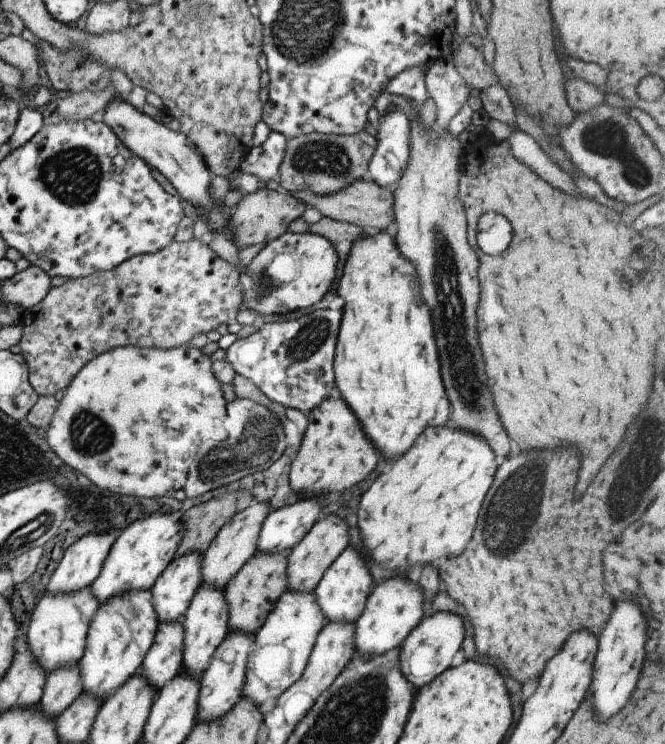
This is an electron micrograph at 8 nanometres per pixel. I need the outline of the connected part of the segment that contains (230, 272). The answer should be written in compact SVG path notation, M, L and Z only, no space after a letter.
M195 238L187 242L171 241L157 252L135 255L108 271L86 277L67 279L28 309L20 319L22 333L18 342L20 355L28 368L28 381L37 396L53 396L93 357L115 347L170 349L180 347L195 334L205 334L221 322L228 324L242 304L238 271L219 259L206 244Z

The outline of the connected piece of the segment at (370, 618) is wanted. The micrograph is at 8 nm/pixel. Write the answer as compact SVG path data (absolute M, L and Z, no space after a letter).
M408 575L389 577L374 585L368 594L364 609L354 622L354 650L362 655L380 655L399 647L402 640L422 619L423 600L426 598L422 588L410 581Z

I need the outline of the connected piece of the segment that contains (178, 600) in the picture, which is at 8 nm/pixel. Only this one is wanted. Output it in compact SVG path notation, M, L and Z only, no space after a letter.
M197 551L175 557L150 587L159 623L181 620L202 582L202 555Z

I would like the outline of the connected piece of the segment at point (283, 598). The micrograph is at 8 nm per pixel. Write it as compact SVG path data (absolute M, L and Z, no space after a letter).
M286 589L276 600L264 623L254 634L253 650L249 653L242 696L259 706L267 697L277 698L293 684L307 664L315 637L323 628L325 618L312 591Z

